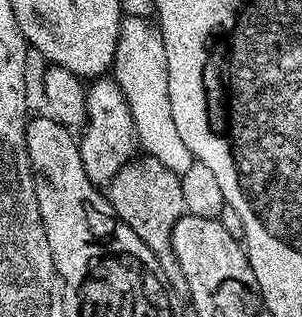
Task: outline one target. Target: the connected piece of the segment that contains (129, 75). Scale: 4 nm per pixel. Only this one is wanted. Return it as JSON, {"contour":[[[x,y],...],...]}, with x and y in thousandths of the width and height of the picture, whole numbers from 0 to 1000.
{"contour":[[[407,54],[371,243],[424,315],[460,464],[493,495],[530,505],[543,530],[570,530],[570,543],[593,555],[623,543],[623,530],[636,530],[642,495],[636,479],[623,479],[623,461],[609,454],[596,423],[583,416],[566,319],[556,315],[553,167],[543,155],[536,98],[500,60]]]}

